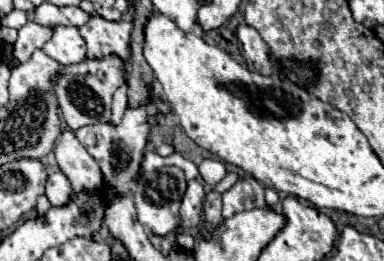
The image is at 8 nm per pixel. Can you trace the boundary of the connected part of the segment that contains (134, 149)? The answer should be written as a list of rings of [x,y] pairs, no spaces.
[[[151,102],[151,106],[139,106],[135,110],[127,108],[123,122],[119,126],[113,124],[93,124],[93,126],[83,126],[75,132],[77,140],[91,152],[91,156],[97,160],[99,168],[103,170],[103,176],[107,184],[111,186],[111,194],[129,194],[131,184],[139,176],[139,164],[143,156],[143,148],[149,140],[149,130],[155,114],[167,114],[169,106],[163,102]]]

